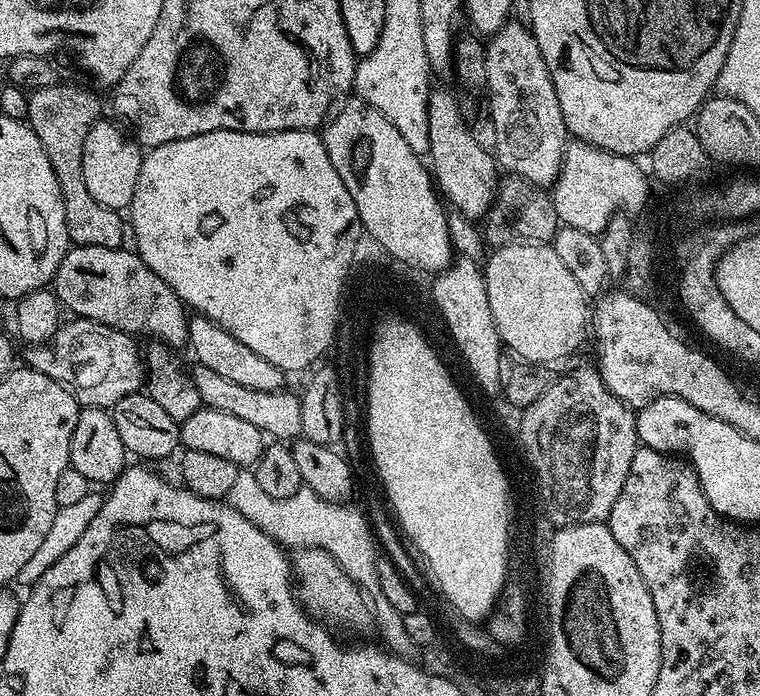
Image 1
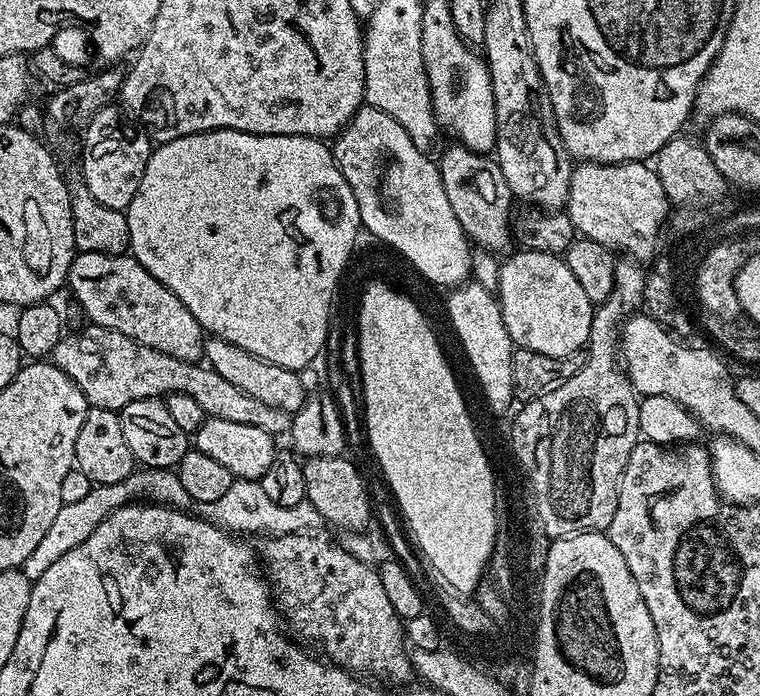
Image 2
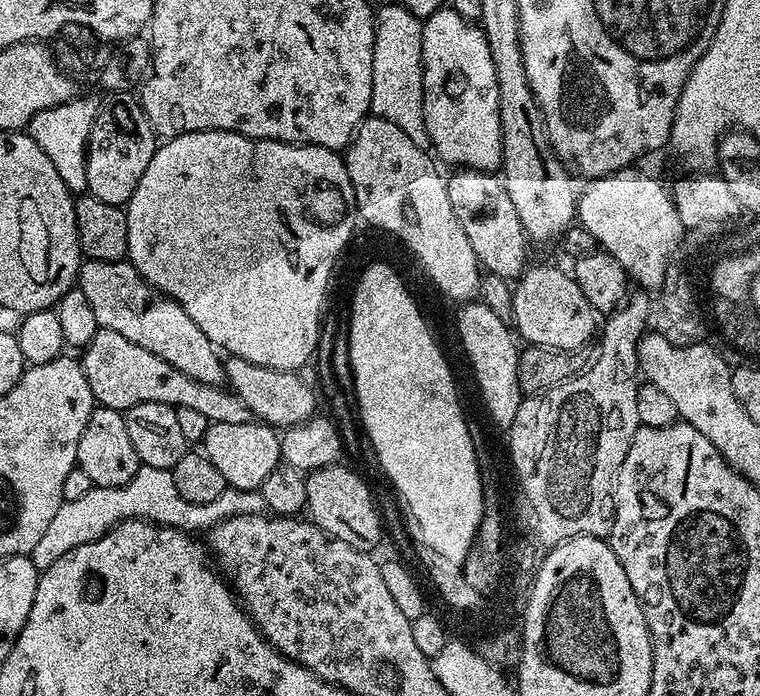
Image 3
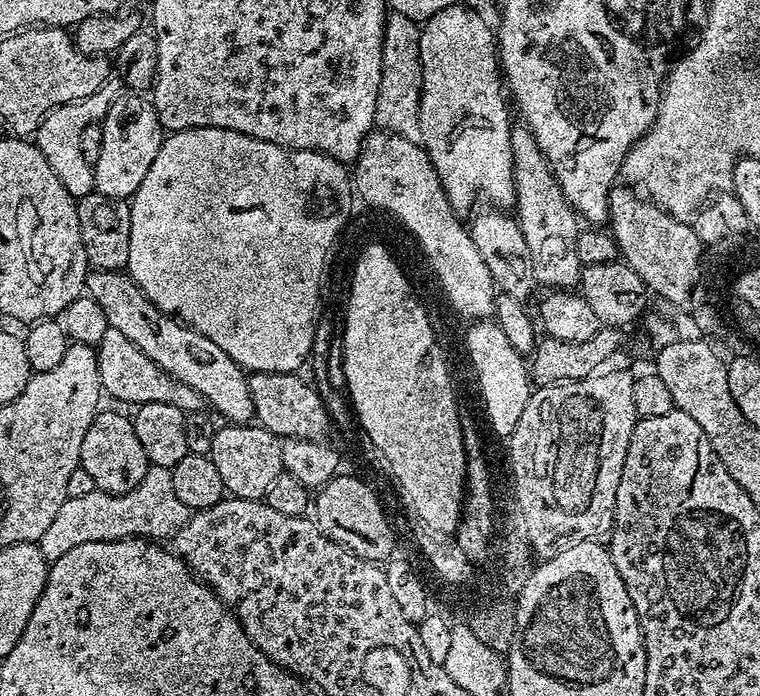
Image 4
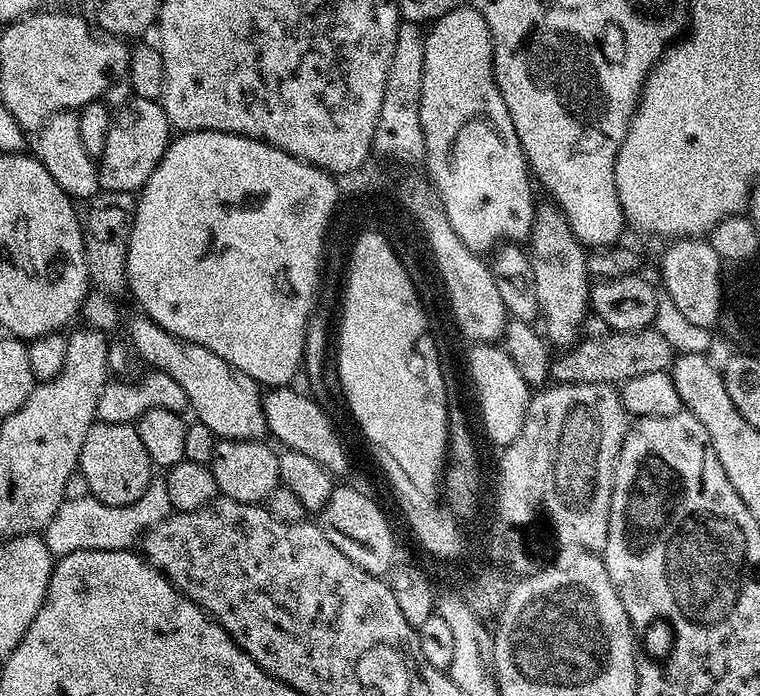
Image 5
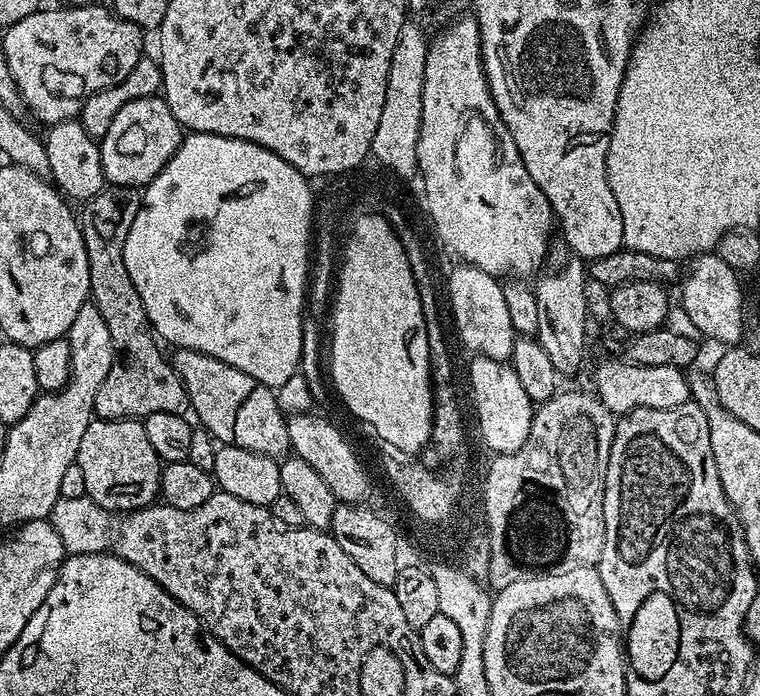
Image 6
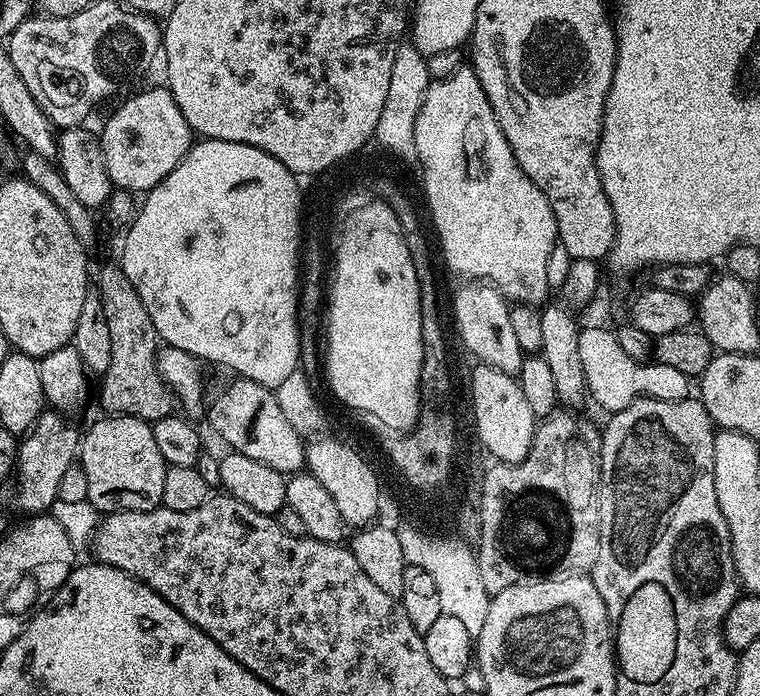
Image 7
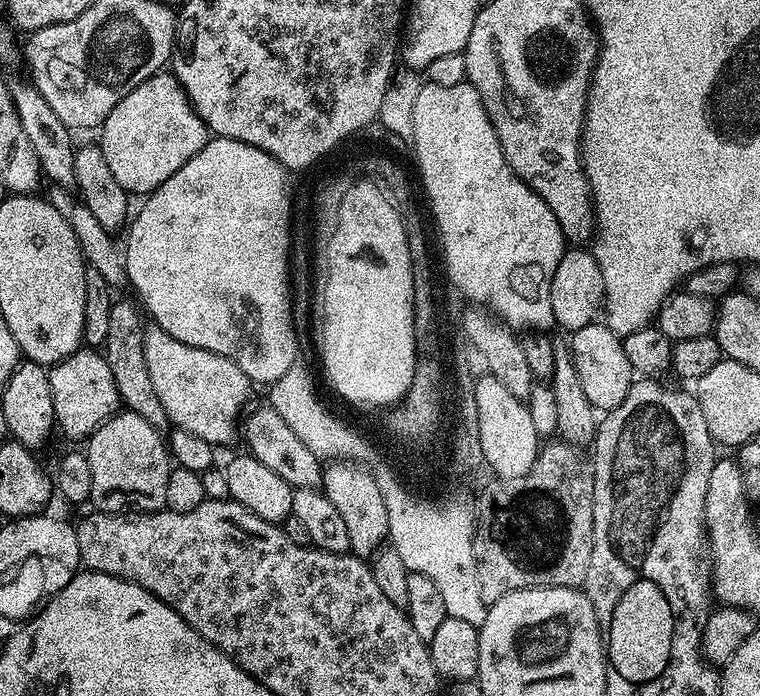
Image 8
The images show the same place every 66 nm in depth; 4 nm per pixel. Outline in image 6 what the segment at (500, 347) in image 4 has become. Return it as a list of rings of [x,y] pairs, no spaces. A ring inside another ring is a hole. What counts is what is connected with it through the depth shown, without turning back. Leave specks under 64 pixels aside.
[[[476,356],[468,368],[468,380],[472,383],[472,400],[476,403],[476,420],[480,423],[478,436],[486,440],[494,451],[517,452],[530,434],[534,403],[526,396],[525,388],[518,382],[511,363]]]

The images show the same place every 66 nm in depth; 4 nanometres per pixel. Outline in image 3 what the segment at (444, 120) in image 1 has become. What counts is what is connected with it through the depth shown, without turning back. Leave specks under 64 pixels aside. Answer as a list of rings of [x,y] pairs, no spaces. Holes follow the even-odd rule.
[[[456,170],[453,173],[447,177],[450,202],[456,207],[458,222],[462,222],[462,230],[466,230],[466,238],[470,238],[470,246],[474,246],[483,271],[500,275],[509,282],[519,280],[530,264],[530,240],[524,234],[518,210],[514,210],[514,202],[510,202],[503,179],[491,171]]]

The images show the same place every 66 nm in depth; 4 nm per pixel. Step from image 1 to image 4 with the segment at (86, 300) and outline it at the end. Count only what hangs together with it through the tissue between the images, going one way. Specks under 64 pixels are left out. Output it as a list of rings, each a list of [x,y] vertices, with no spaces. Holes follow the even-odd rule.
[[[120,270],[89,271],[86,292],[87,295],[94,298],[94,302],[98,302],[98,306],[102,306],[102,314],[106,318],[109,328],[119,330],[124,337],[130,338],[130,342],[134,342],[134,346],[138,346],[138,350],[142,350],[142,354],[146,354],[146,358],[150,358],[150,362],[162,366],[162,370],[166,370],[171,376],[178,378],[178,382],[186,382],[186,386],[190,386],[190,390],[196,390],[198,394],[202,394],[205,405],[209,409],[212,407],[211,411],[217,417],[220,415],[224,419],[221,421],[228,424],[246,424],[255,417],[252,391],[248,385],[245,369],[233,362],[221,348],[214,346],[214,342],[210,342],[210,338],[198,334],[188,325],[182,324],[179,320],[156,309],[145,298],[142,290],[134,283],[131,276]]]

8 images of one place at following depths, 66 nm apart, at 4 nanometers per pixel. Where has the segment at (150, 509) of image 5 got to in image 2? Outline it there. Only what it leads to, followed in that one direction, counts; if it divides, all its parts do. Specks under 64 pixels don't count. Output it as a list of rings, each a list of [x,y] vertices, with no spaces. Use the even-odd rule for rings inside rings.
[[[137,467],[122,482],[110,482],[109,484],[97,484],[90,490],[90,494],[85,494],[79,502],[63,504],[54,518],[54,523],[46,530],[45,536],[40,539],[38,546],[30,553],[30,558],[22,566],[22,570],[27,574],[29,580],[35,581],[66,554],[66,550],[74,550],[74,546],[82,546],[90,534],[114,510],[118,510],[124,504],[133,502],[151,502],[154,504],[166,504],[173,508],[183,508],[185,510],[193,507],[193,500],[188,497],[186,490],[182,490],[182,482],[176,477],[175,471],[166,468],[145,468]],[[233,478],[226,494],[218,498],[218,502],[206,502],[199,505],[198,514],[203,520],[209,520],[219,528],[233,534],[248,534],[244,532],[260,532],[274,536],[285,536],[291,532],[311,529],[311,524],[320,524],[321,517],[310,503],[302,503],[298,506],[278,506],[271,498],[266,498],[266,490],[258,480],[237,480]]]

